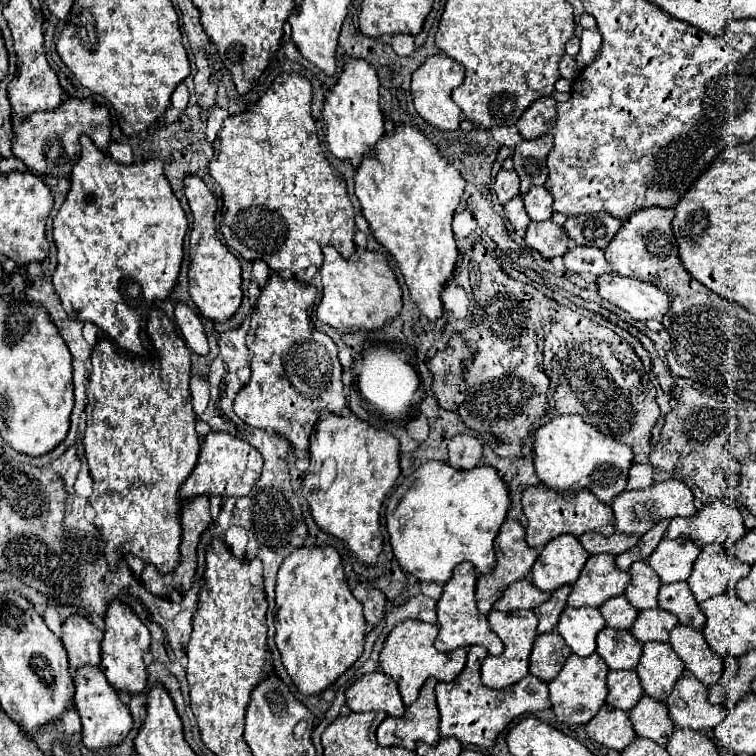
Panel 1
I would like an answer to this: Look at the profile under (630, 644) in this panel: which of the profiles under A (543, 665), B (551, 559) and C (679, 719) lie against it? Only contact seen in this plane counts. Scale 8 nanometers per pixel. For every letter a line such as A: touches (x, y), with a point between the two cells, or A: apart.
A: apart
B: apart
C: apart

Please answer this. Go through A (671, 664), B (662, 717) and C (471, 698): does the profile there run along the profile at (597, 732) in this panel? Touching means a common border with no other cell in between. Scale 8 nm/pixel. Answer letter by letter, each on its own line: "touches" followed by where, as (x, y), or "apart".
A: apart
B: touches (631, 724)
C: apart

